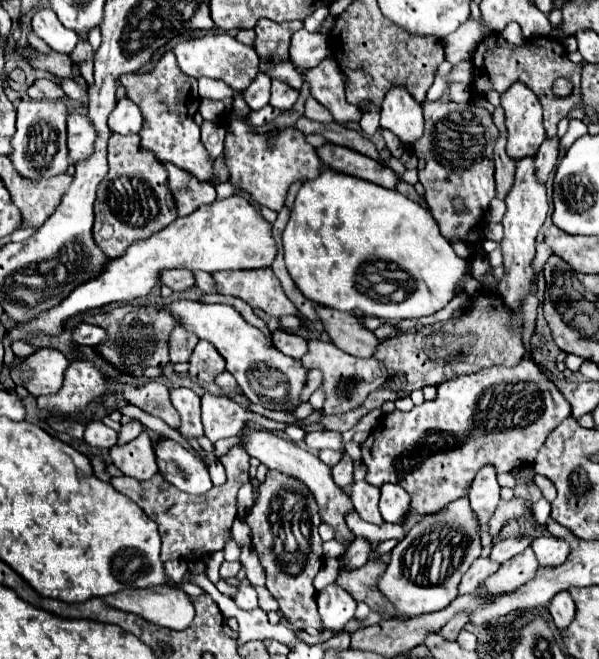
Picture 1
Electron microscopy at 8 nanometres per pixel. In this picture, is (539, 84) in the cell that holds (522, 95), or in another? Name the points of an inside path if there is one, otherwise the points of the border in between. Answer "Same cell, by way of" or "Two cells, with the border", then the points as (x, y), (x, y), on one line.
Two cells, with the border (503, 94), (515, 83), (523, 83), (523, 85), (529, 86), (530, 90), (536, 94), (542, 106)

